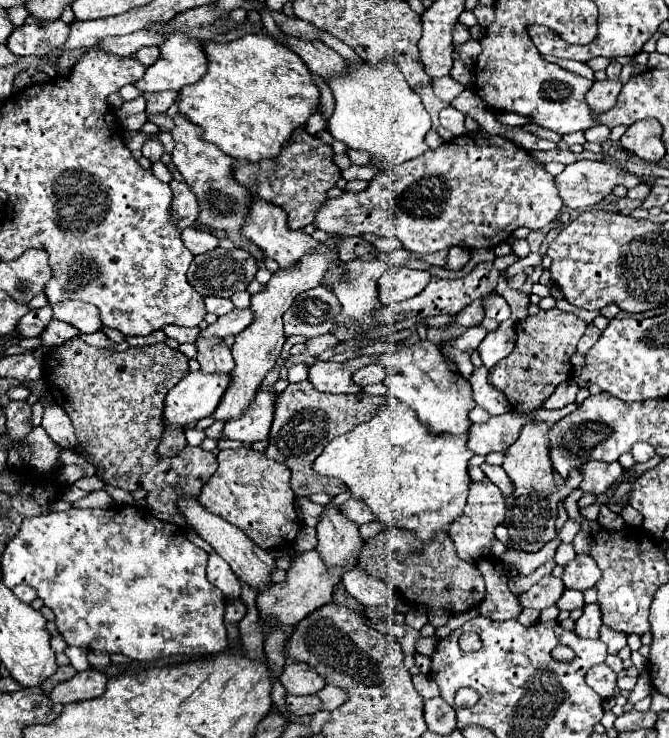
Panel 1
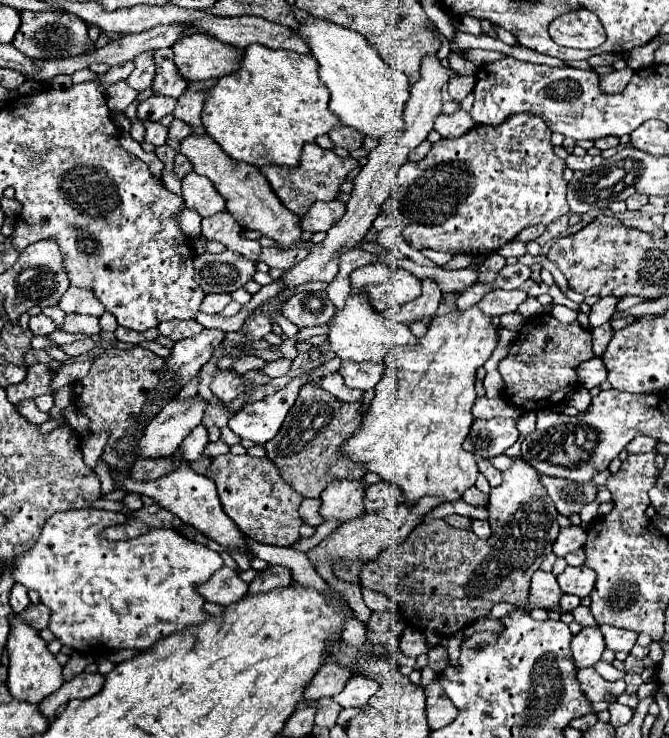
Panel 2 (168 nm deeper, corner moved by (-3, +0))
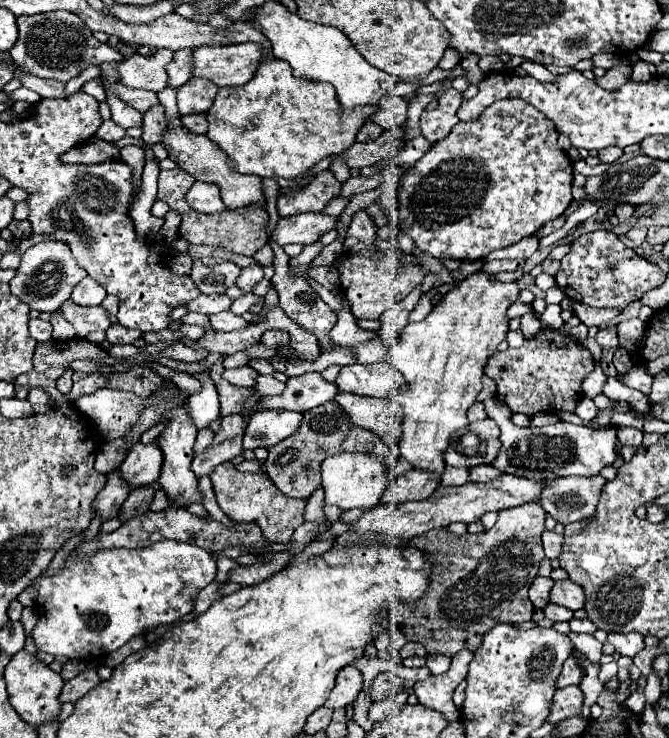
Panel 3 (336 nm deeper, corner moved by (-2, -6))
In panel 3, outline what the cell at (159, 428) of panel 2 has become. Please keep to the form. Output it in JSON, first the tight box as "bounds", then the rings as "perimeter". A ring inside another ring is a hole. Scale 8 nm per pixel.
{"bounds":[120,440,164,488],"perimeter":[[[156,440],[150,444],[138,442],[126,454],[120,474],[132,488],[154,484],[160,476],[162,460],[164,460],[164,454],[162,454],[160,444]]]}

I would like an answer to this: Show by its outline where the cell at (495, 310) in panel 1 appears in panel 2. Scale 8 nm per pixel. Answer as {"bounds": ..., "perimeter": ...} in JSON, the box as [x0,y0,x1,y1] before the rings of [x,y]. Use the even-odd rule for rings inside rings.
{"bounds":[517,296,543,319],"perimeter":[[[528,296],[527,299],[519,305],[517,311],[529,319],[541,314],[543,307],[536,298]]]}

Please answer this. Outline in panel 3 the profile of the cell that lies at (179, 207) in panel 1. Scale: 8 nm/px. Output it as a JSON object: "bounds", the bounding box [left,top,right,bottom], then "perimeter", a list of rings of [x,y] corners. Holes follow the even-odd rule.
{"bounds":[186,182,226,214],"perimeter":[[[194,182],[194,186],[186,194],[186,202],[202,214],[214,214],[226,210],[220,190],[216,184],[206,184],[206,182]]]}

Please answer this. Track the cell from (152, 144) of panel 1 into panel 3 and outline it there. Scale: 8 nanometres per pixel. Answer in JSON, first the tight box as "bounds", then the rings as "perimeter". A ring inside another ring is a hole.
{"bounds":[142,104,168,144],"perimeter":[[[158,104],[154,108],[150,108],[144,116],[142,116],[142,140],[144,144],[156,144],[160,142],[160,138],[164,136],[164,130],[168,128],[166,126],[166,118],[164,118],[164,108]]]}

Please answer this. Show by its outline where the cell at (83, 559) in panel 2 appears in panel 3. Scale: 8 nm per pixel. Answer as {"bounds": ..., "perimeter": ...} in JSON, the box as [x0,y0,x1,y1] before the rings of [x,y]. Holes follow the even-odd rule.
{"bounds":[32,540,218,658],"perimeter":[[[160,540],[146,548],[112,548],[112,550],[96,550],[88,556],[72,550],[62,568],[50,576],[38,576],[32,586],[38,590],[36,610],[38,624],[32,632],[32,638],[38,650],[44,650],[52,656],[66,658],[100,658],[110,654],[130,642],[134,636],[154,630],[154,626],[164,626],[180,620],[190,614],[194,608],[196,594],[214,582],[218,566],[212,554],[194,544],[176,542],[176,540]]]}

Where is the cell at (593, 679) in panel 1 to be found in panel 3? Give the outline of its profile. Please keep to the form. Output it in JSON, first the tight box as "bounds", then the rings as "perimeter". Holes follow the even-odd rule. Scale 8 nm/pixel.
{"bounds":[548,686,584,722],"perimeter":[[[580,686],[558,688],[554,702],[552,702],[552,712],[548,716],[548,722],[560,722],[564,718],[574,718],[576,714],[580,714],[582,704],[584,704],[584,694]]]}

